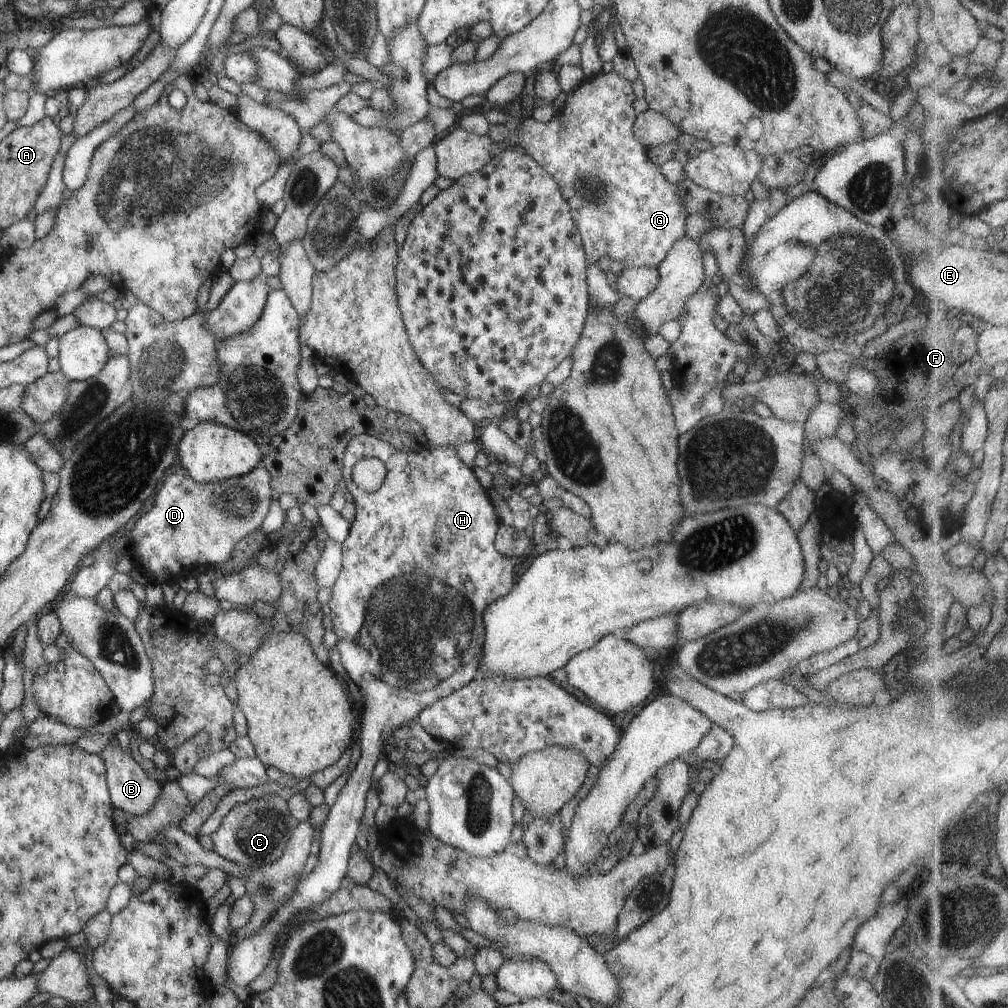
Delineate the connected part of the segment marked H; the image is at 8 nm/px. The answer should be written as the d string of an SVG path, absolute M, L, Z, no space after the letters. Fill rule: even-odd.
M360 433L359 435L354 435L352 440L349 440L348 446L346 447L344 458L343 458L343 480L342 486L344 490L349 490L352 493L356 514L354 522L352 522L349 528L348 536L344 542L341 542L343 559L340 574L331 588L333 595L332 599L329 601L331 618L333 623L333 631L336 636L338 636L338 642L336 644L338 650L340 651L340 658L342 661L342 666L344 670L348 673L349 678L358 686L360 693L362 694L363 703L363 715L361 722L361 732L360 732L360 758L356 762L356 766L351 770L350 776L348 777L346 784L341 788L337 795L337 799L333 806L329 810L327 819L324 824L319 828L318 833L320 835L320 849L318 852L318 862L314 866L314 870L304 876L299 880L296 888L290 896L290 898L275 912L275 915L266 921L266 924L260 927L252 935L244 938L241 941L235 941L232 948L229 949L229 954L227 958L227 969L228 969L228 980L226 980L225 985L231 989L234 986L246 986L249 985L255 978L258 978L264 968L268 966L270 958L274 956L274 946L278 944L278 938L282 936L282 932L286 932L286 928L290 927L290 920L294 920L294 916L301 915L302 912L310 912L312 908L316 908L318 904L322 904L324 900L334 896L334 892L338 892L342 888L342 880L346 875L348 860L356 841L356 836L360 830L360 823L362 820L362 815L365 811L366 794L370 790L370 783L372 780L372 771L375 764L379 759L385 755L387 750L387 745L392 740L393 732L396 728L400 728L407 724L408 722L417 718L418 714L424 710L427 706L434 704L436 700L440 698L446 698L450 696L452 692L464 688L471 680L476 679L480 676L480 658L482 658L482 648L485 640L485 630L484 628L484 617L483 612L486 607L489 607L495 600L506 596L509 592L514 590L514 571L516 569L516 564L513 562L513 558L509 558L506 555L500 554L494 546L495 536L501 523L499 516L494 512L494 505L492 504L491 498L489 497L489 491L482 488L482 484L478 482L478 477L475 475L473 469L468 468L460 458L458 458L457 449L451 446L427 446L424 450L417 453L405 453L399 451L394 446L386 444L383 440L376 438L374 435L369 435L366 433ZM376 457L378 460L382 460L386 466L386 476L384 477L384 482L382 486L376 490L376 492L366 492L363 488L360 488L353 481L353 466L360 459Z

